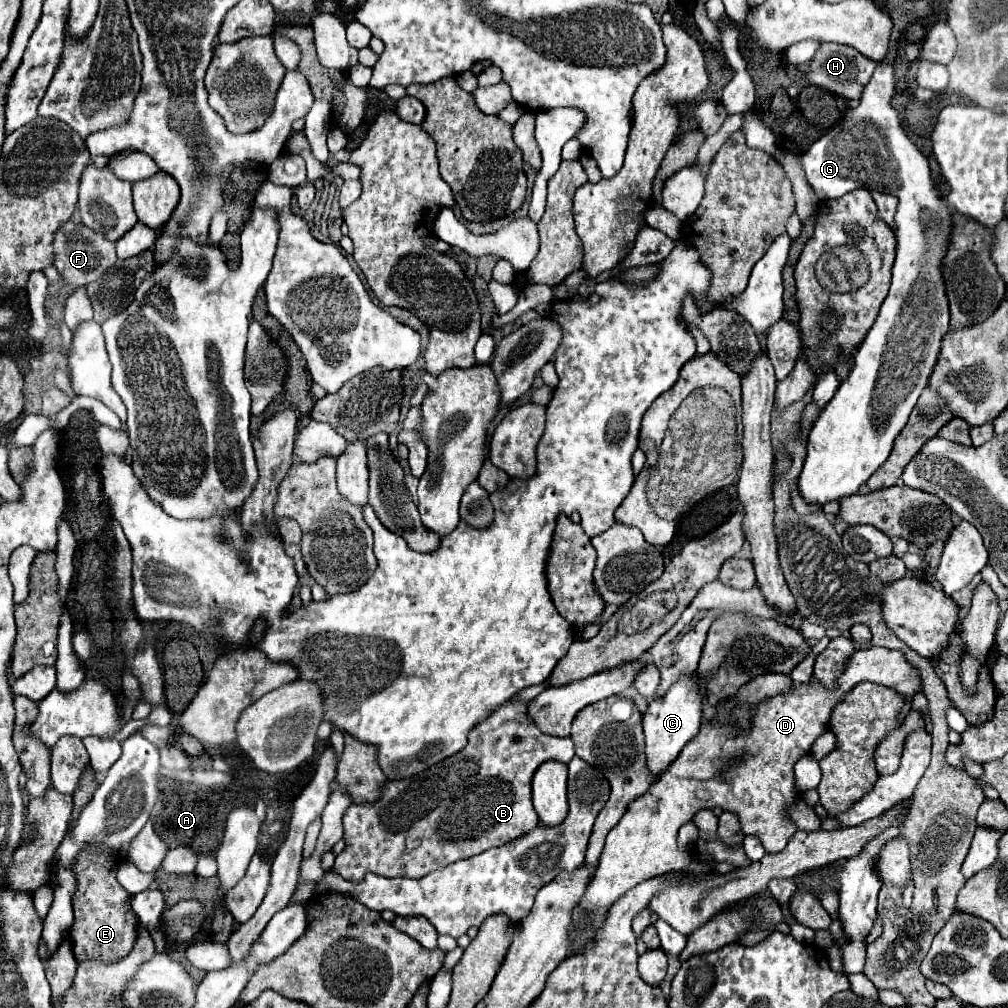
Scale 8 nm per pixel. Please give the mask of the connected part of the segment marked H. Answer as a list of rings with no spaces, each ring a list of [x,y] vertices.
[[[821,43],[819,51],[815,53],[815,57],[811,59],[811,71],[807,73],[807,79],[813,85],[819,85],[831,93],[837,93],[841,97],[847,99],[859,99],[861,97],[861,89],[869,83],[873,69],[875,69],[875,61],[865,59],[859,51],[855,51],[853,47],[847,45],[839,45],[839,43]]]

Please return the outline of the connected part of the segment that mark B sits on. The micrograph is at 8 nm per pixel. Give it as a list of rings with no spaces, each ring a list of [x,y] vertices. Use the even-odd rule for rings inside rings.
[[[509,701],[501,705],[485,721],[481,721],[479,727],[471,729],[469,743],[459,753],[425,769],[423,773],[387,781],[375,803],[351,805],[343,815],[345,849],[335,857],[331,871],[351,883],[361,883],[367,873],[377,873],[381,877],[421,879],[435,869],[443,869],[455,861],[479,855],[535,829],[539,825],[539,815],[531,805],[531,777],[535,769],[549,759],[569,763],[575,755],[575,747],[569,737],[561,739],[541,733],[525,715],[525,709],[527,703]]]

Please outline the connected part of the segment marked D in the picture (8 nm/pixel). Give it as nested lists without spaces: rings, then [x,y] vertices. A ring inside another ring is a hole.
[[[867,647],[857,649],[851,655],[837,689],[827,691],[813,679],[809,685],[797,685],[789,695],[763,701],[757,707],[757,715],[753,715],[753,729],[749,733],[739,733],[731,725],[703,723],[697,737],[685,745],[679,757],[665,773],[661,773],[645,795],[627,805],[625,817],[621,817],[621,821],[609,831],[597,871],[573,915],[575,925],[581,925],[581,929],[575,931],[573,927],[571,953],[579,951],[593,937],[595,927],[601,925],[613,901],[625,895],[631,887],[649,877],[683,871],[689,865],[689,853],[677,849],[677,831],[701,809],[721,807],[737,813],[745,835],[757,835],[765,853],[779,853],[797,831],[785,817],[785,809],[799,797],[799,793],[793,791],[793,761],[809,753],[813,741],[827,731],[831,709],[837,705],[839,697],[859,681],[891,687],[909,697],[909,701],[913,701],[921,691],[921,673],[903,653],[897,649]],[[579,911],[587,911],[587,917]]]

